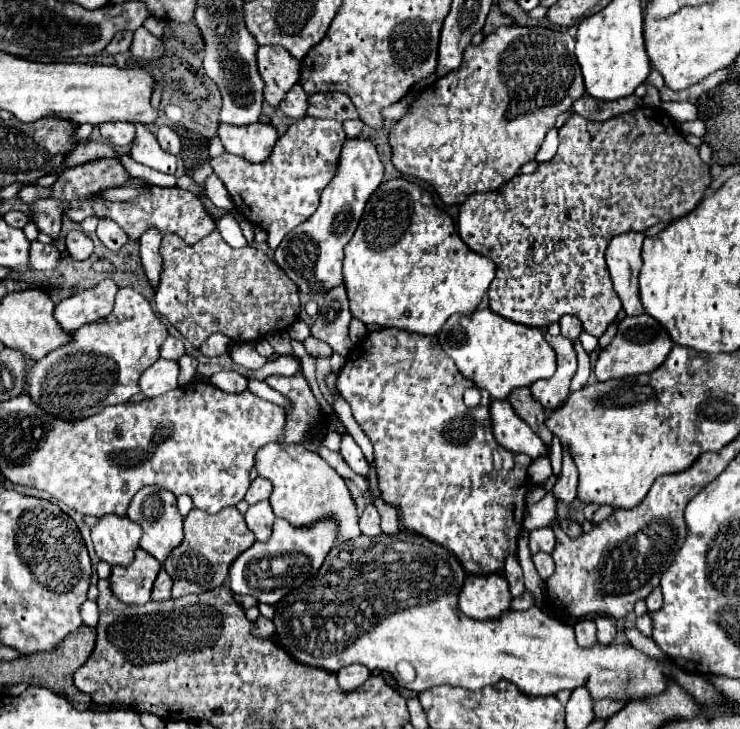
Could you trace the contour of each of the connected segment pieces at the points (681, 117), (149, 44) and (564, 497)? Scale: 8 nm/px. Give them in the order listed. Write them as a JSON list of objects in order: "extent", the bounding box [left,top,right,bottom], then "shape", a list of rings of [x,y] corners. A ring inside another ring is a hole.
[{"extent":[661,103,697,121],"shape":[[[665,103],[661,107],[675,119],[675,121],[693,121],[697,119],[697,107],[693,103]]]},{"extent":[131,27,163,61],"shape":[[[139,27],[135,31],[133,43],[131,43],[131,55],[135,59],[145,59],[145,61],[155,61],[163,55],[163,41],[157,39],[155,35],[151,35],[147,29]]]},{"extent":[553,449,577,503],"shape":[[[563,449],[563,471],[559,475],[559,481],[553,487],[553,495],[565,503],[571,503],[577,495],[577,469],[567,449]]]}]

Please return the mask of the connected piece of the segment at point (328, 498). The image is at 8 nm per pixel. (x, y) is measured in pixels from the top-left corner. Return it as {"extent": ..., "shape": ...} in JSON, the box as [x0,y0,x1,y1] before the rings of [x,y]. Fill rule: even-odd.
{"extent":[255,443,361,543],"shape":[[[269,443],[259,449],[255,457],[255,467],[261,477],[273,483],[273,493],[269,501],[277,517],[287,519],[295,527],[311,527],[321,519],[333,519],[337,523],[339,543],[361,535],[359,513],[343,477],[329,463],[325,463],[319,453],[307,451],[303,445]]]}

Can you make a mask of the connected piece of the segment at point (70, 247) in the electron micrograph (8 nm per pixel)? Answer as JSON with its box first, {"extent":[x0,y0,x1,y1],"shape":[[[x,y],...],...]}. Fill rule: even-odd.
{"extent":[65,229,93,261],"shape":[[[77,229],[69,231],[65,237],[65,243],[67,243],[67,251],[71,253],[73,259],[85,261],[93,253],[93,241],[83,231],[77,231]]]}

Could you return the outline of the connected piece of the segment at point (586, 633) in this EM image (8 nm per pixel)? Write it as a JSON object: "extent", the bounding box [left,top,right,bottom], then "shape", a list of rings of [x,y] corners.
{"extent":[575,619,597,649],"shape":[[[581,619],[577,621],[575,625],[575,639],[577,643],[585,649],[585,647],[591,647],[597,643],[597,637],[595,637],[595,623],[591,619]]]}

